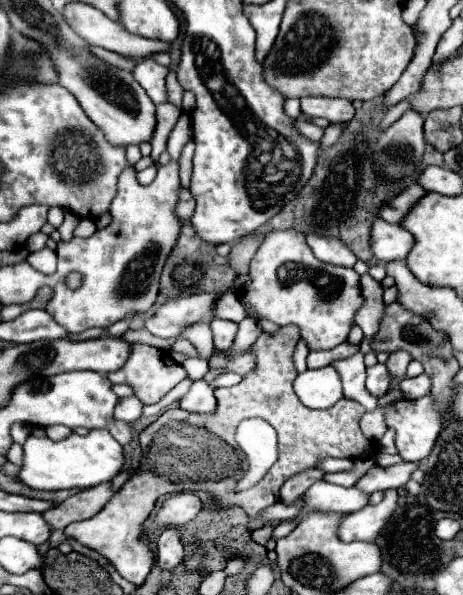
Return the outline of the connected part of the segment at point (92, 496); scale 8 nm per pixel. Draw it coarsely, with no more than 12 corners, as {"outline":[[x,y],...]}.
{"outline":[[110,486],[82,490],[42,516],[52,528],[92,518]]}

